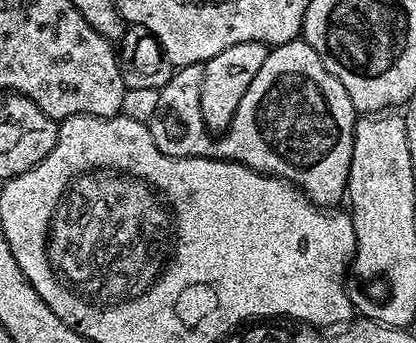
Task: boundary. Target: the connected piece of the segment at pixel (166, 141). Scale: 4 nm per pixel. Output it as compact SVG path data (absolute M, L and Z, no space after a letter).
M297 40L269 49L265 63L250 81L228 129L219 136L211 133L203 120L199 94L200 88L195 81L173 80L161 88L156 114L148 122L148 131L154 144L158 144L158 152L175 158L225 158L227 162L249 166L260 174L272 174L291 182L311 202L325 208L339 207L340 201L345 201L358 111L346 88L326 72L326 64L322 64L318 52L314 52L308 42Z

